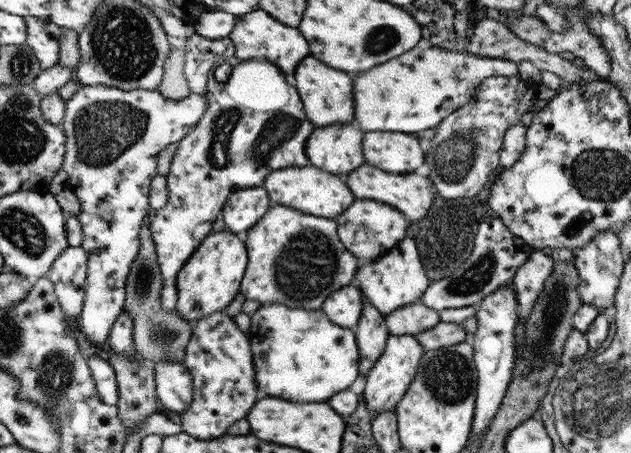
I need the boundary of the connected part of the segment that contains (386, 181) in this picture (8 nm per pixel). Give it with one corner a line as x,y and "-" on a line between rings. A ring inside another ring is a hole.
364,166
358,168
356,172
350,172
346,176
348,184
352,184
352,192
356,192
356,196
366,198
366,200
380,200
384,204
392,205
394,208
400,208
400,212
408,212
406,216
412,216
412,220
420,220
422,216
426,216
426,212
430,210
430,204
434,200
434,194
430,190
430,182
426,178
417,174
388,174
382,172
378,168
372,166

